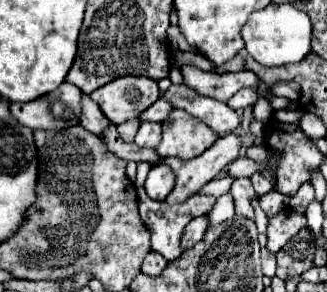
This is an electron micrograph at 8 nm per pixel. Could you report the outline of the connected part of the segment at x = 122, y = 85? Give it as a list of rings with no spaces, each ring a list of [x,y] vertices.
[[[123,76],[97,88],[91,94],[111,124],[137,118],[161,96],[157,82],[142,76]]]

